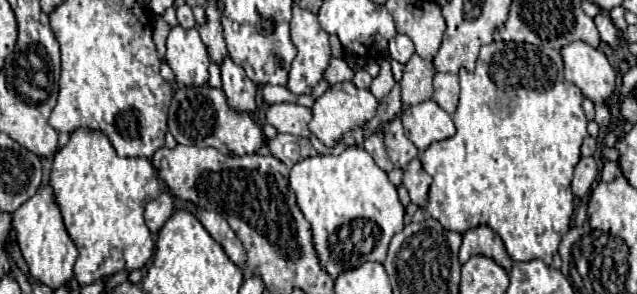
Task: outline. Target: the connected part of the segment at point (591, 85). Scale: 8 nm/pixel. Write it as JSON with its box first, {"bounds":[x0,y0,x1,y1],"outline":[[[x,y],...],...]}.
{"bounds":[562,42,616,104],"outline":[[[572,42],[562,48],[562,58],[564,58],[564,74],[566,80],[576,84],[580,92],[592,100],[594,104],[608,104],[608,100],[616,94],[616,72],[606,60],[604,52],[584,44],[584,42]]]}

